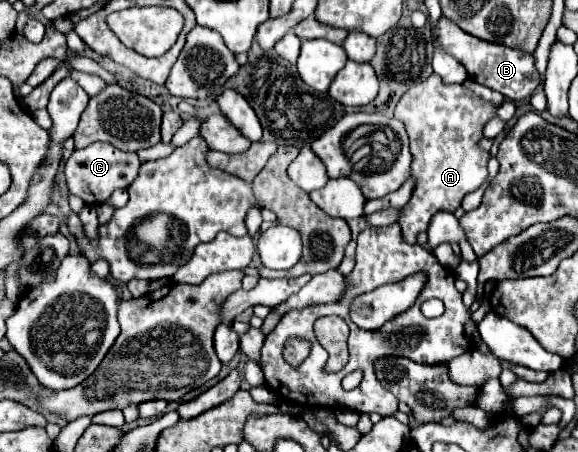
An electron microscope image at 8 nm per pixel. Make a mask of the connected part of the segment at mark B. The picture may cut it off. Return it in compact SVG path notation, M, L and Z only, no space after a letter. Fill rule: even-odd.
M442 16L438 20L438 24L434 26L434 40L446 54L454 56L466 68L468 76L474 82L500 92L506 100L512 100L512 102L526 100L534 94L534 90L538 86L538 72L534 68L534 56L532 54L524 54L520 50L512 50L512 48L506 48L500 44L480 40L476 36L470 36L464 30L460 30L446 16Z

